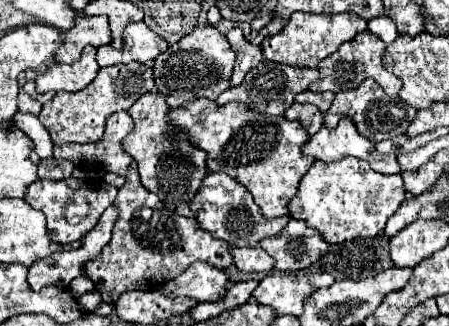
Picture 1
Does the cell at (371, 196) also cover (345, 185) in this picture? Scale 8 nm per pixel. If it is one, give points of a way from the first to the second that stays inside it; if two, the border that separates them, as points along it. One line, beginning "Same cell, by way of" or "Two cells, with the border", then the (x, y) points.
Same cell, by way of (363, 187)

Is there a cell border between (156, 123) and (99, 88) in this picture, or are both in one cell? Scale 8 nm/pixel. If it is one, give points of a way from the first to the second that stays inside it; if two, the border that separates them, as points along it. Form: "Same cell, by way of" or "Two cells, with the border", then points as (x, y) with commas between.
Two cells, with the border (128, 111), (143, 94), (156, 90)

